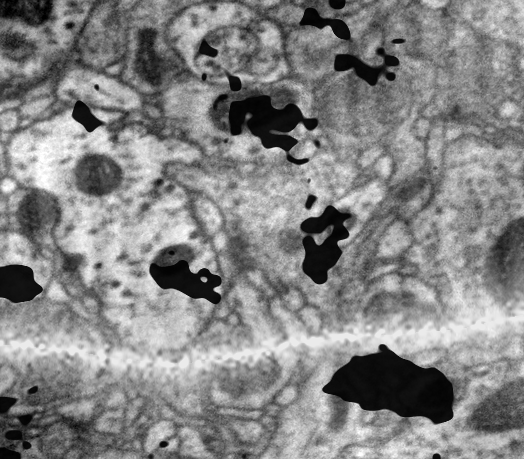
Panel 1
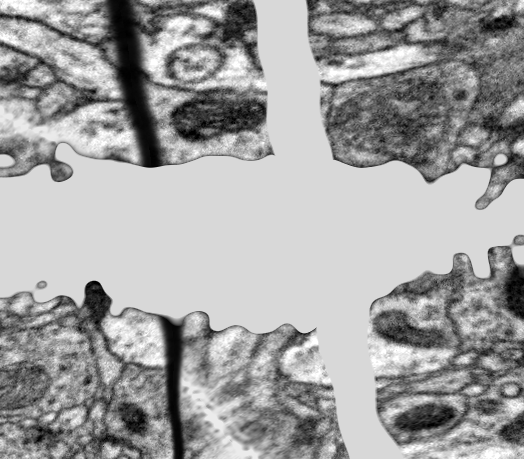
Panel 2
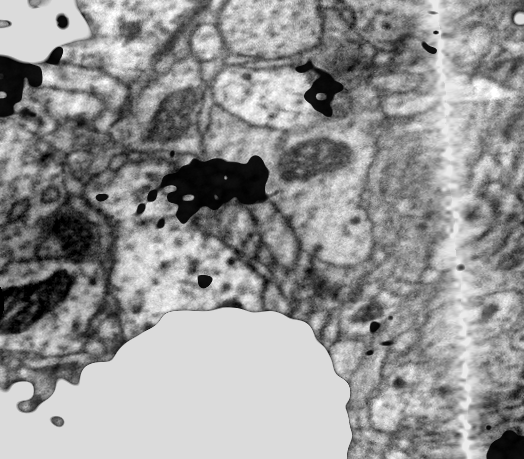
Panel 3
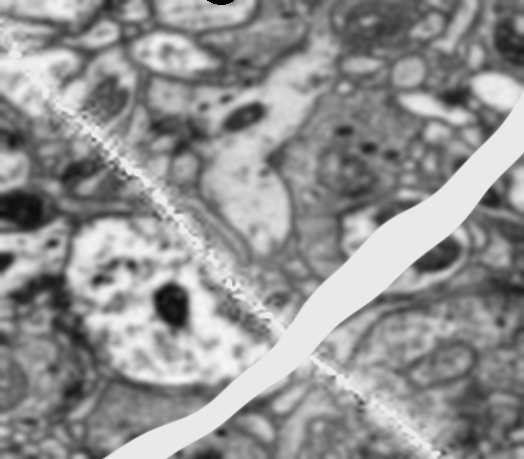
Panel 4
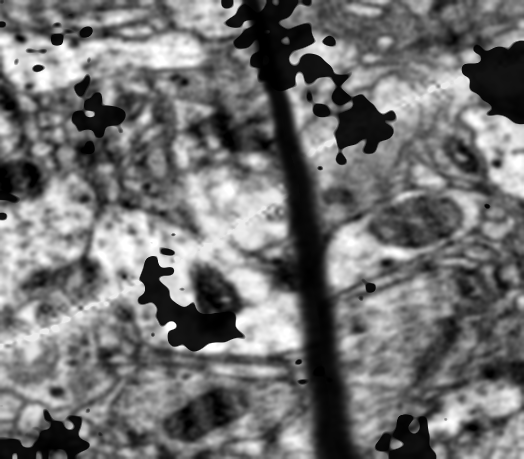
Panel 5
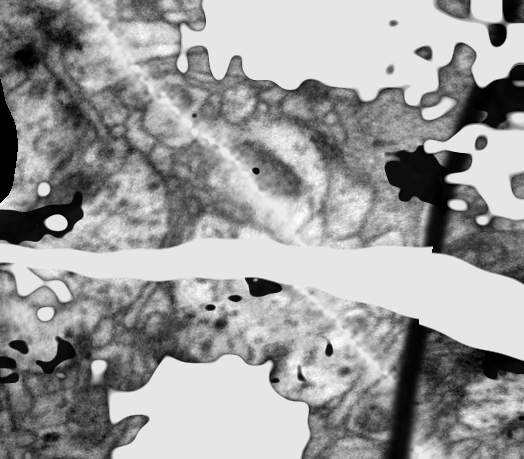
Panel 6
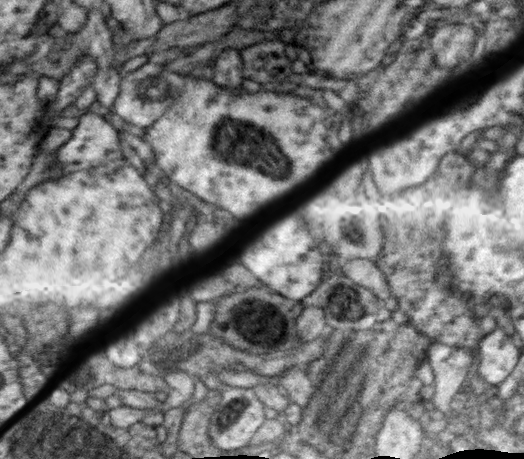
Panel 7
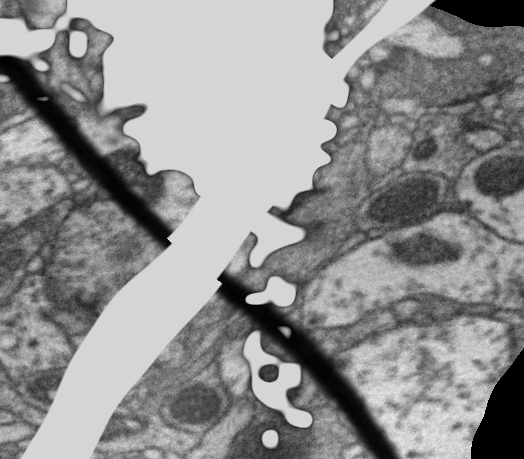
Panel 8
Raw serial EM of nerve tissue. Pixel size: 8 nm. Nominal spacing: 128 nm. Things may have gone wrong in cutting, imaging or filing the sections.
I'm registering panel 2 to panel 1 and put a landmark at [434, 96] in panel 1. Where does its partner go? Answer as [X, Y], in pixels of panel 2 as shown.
[476, 113]

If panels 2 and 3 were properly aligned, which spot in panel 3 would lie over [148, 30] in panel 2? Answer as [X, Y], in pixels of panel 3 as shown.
[254, 78]

